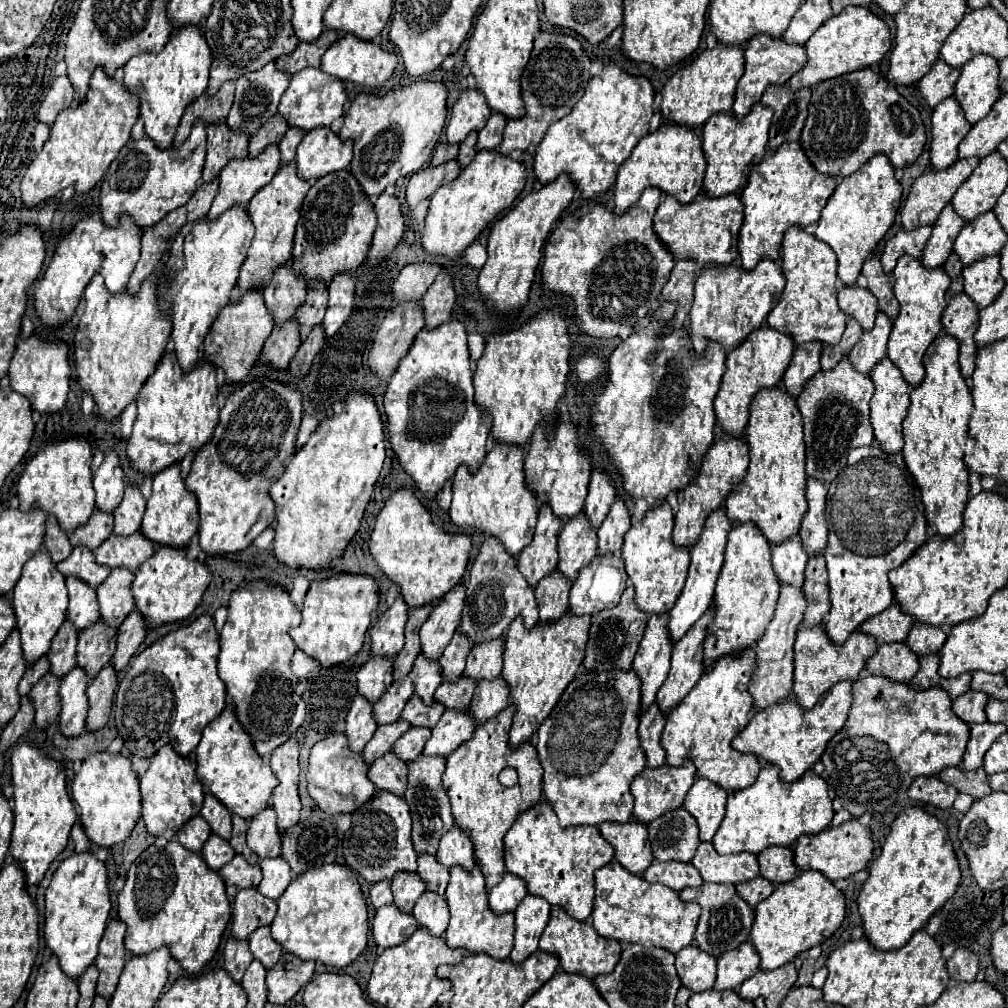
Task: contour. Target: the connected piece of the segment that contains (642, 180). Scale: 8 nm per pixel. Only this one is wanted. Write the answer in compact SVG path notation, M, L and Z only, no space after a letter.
M664 123L654 133L642 137L632 155L620 165L614 185L614 211L624 213L624 209L632 207L646 187L658 187L664 193L676 195L680 201L694 201L702 189L704 175L706 155L702 149L702 135L686 125Z

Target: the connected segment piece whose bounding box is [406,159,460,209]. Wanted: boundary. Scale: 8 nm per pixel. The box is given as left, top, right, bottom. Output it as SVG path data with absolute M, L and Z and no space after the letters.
M450 159L438 167L430 167L424 165L418 173L414 173L408 181L406 187L406 201L408 205L414 209L418 205L420 199L430 197L438 185L442 185L444 181L452 181L456 179L460 173L460 165L456 159Z

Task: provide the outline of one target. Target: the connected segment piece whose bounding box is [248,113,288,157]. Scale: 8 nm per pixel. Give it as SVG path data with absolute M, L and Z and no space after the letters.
M276 113L270 121L266 121L264 125L258 127L258 131L250 137L250 157L256 157L266 145L270 143L278 143L282 139L282 135L286 133L288 123L284 123L284 117L280 117L280 113Z

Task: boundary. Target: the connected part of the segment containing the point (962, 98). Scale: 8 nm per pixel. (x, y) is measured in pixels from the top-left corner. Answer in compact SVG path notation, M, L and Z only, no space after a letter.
M992 55L972 57L956 81L954 97L962 105L968 123L976 123L990 113L994 101L1002 95L998 85L998 61Z

